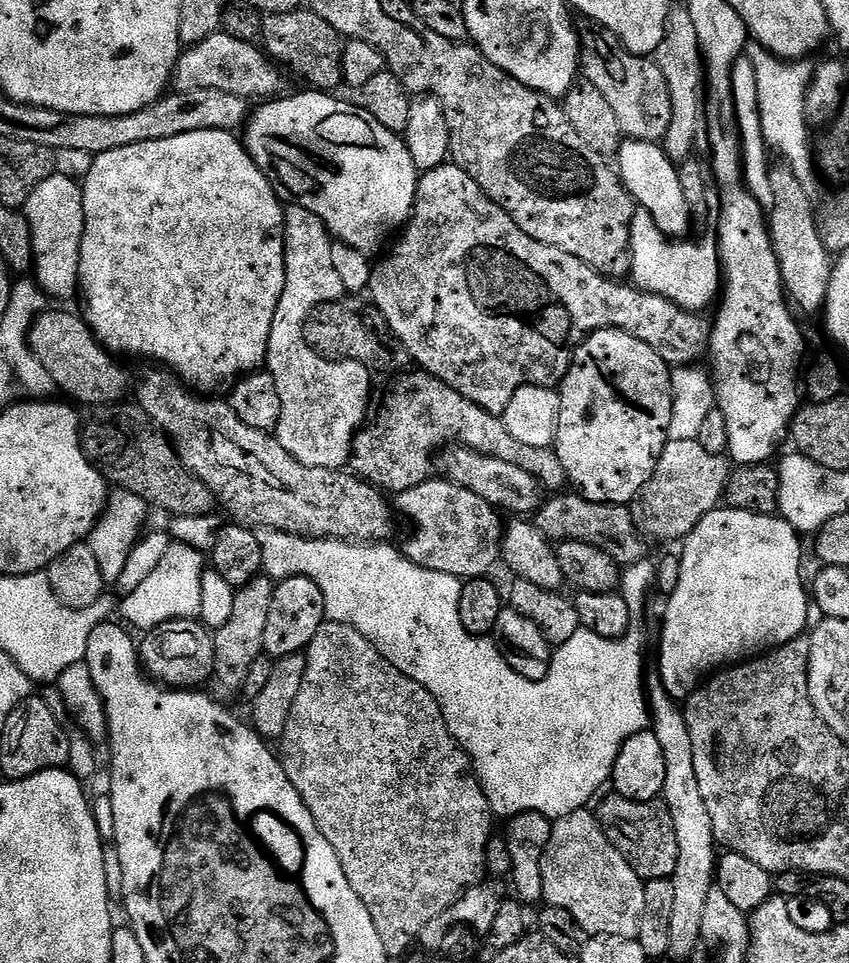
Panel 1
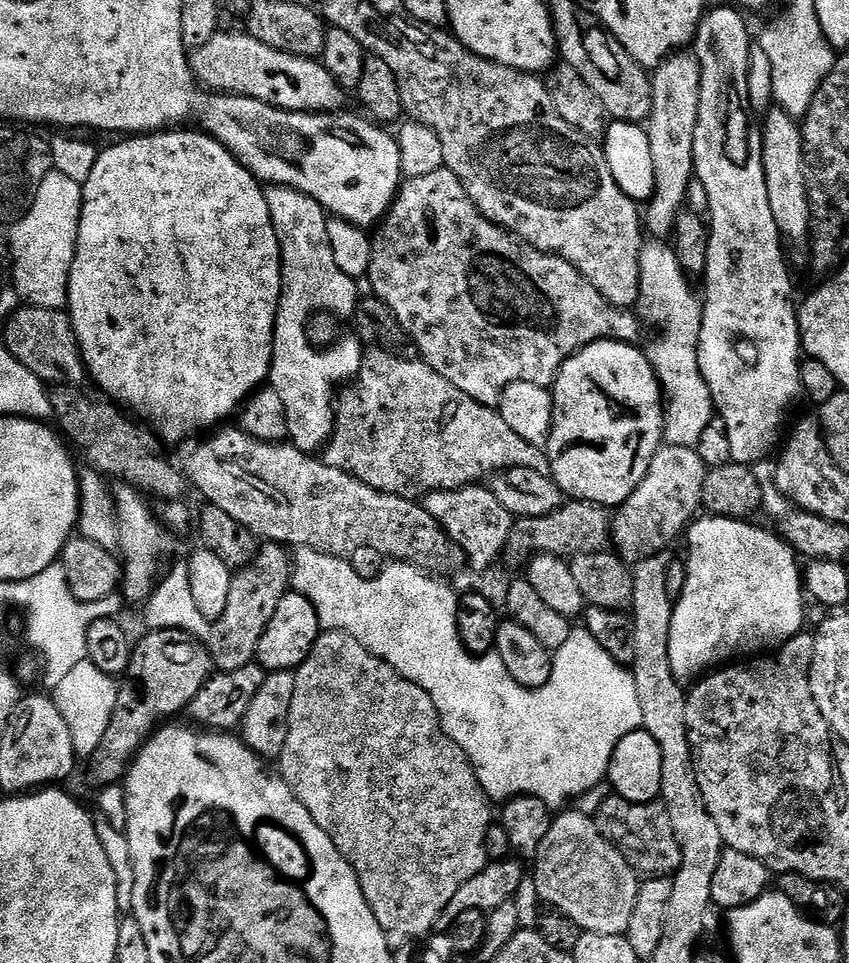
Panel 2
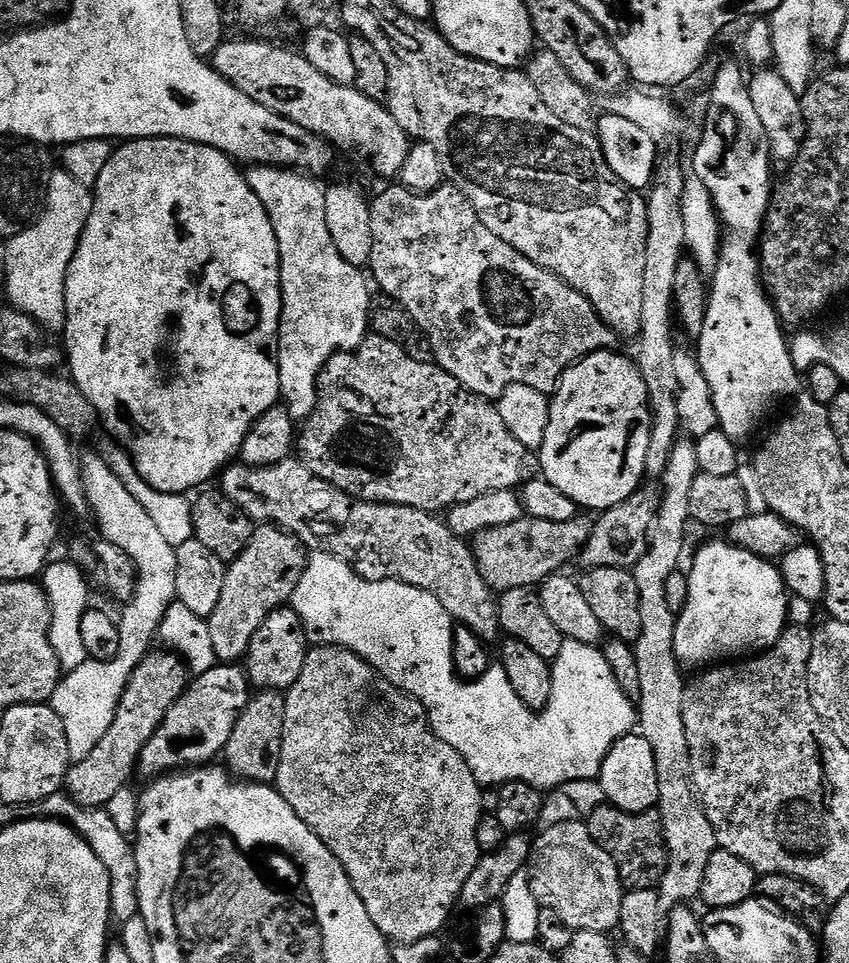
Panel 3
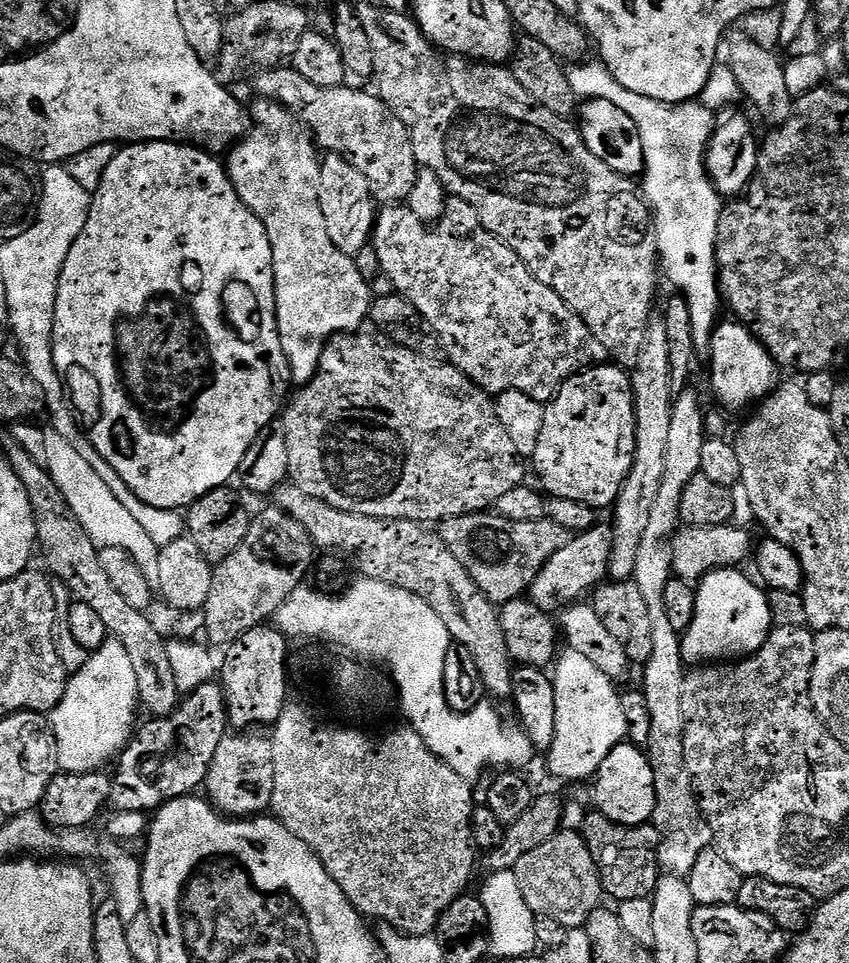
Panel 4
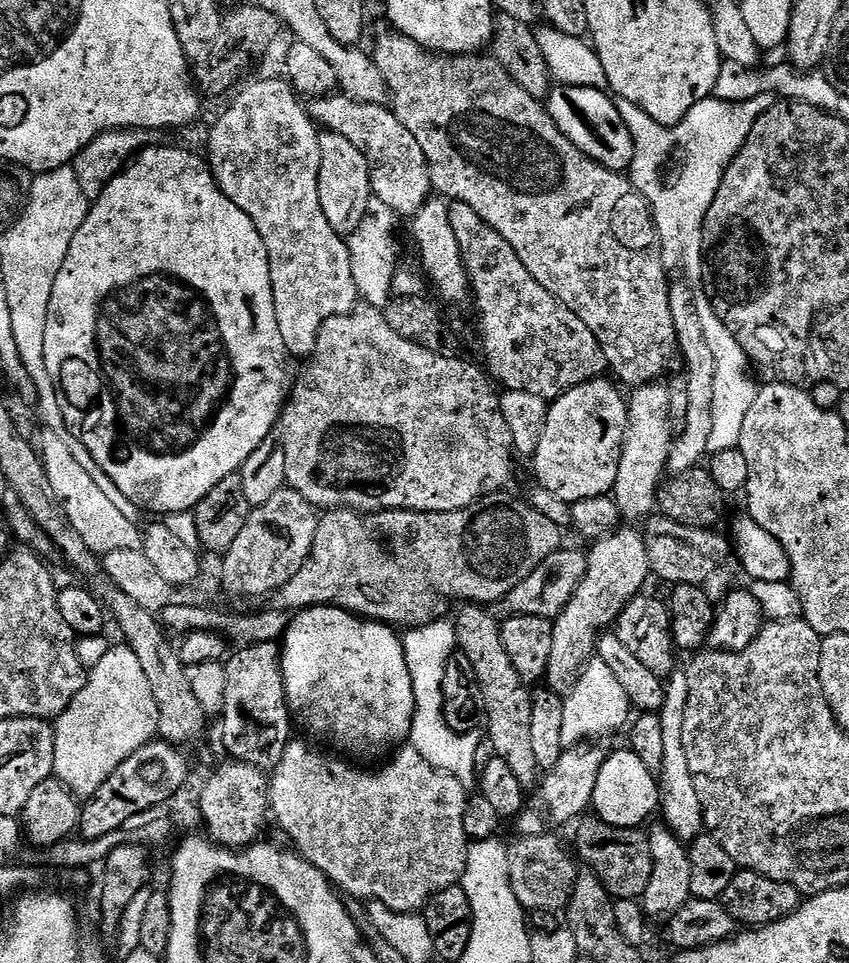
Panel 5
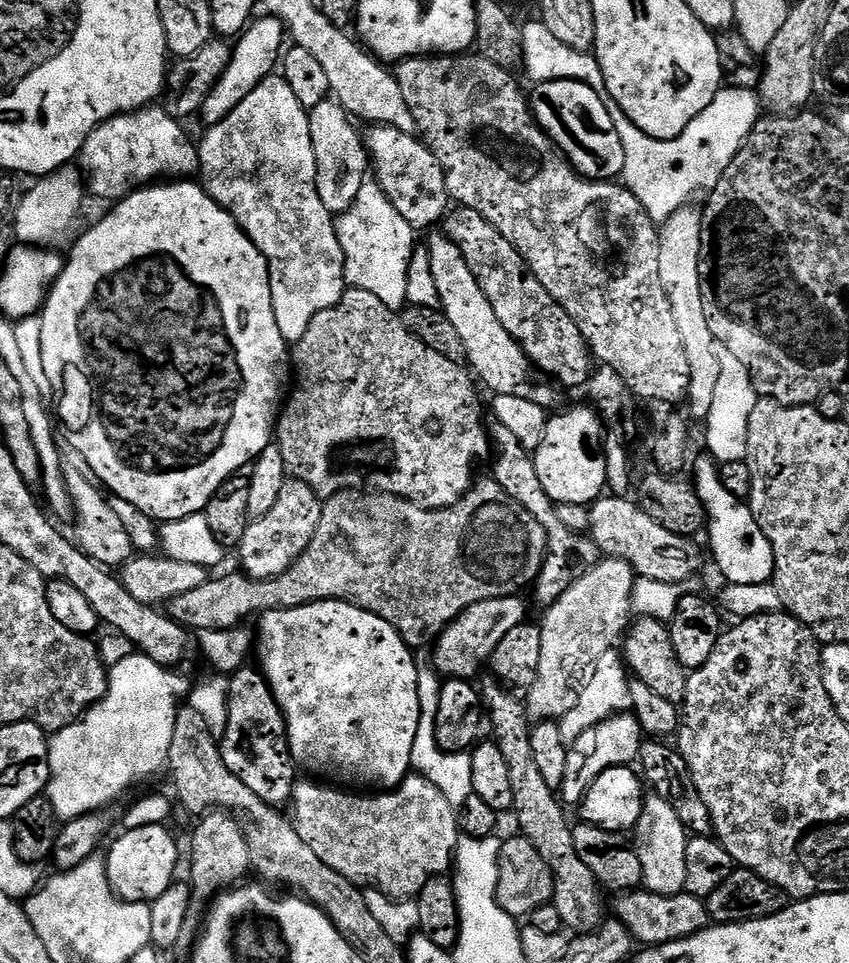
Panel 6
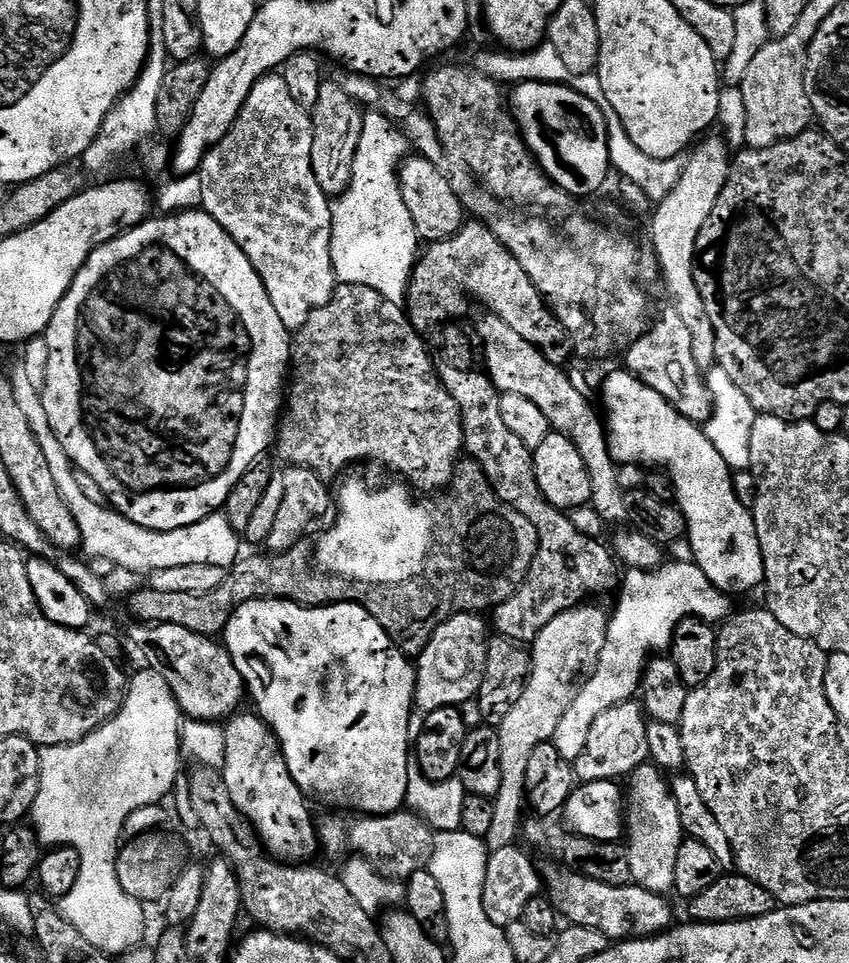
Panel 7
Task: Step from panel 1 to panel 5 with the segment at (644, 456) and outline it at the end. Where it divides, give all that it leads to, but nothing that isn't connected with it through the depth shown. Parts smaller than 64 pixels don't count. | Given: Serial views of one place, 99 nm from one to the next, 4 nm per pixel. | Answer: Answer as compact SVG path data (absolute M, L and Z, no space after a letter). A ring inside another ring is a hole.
M587 380L582 386L574 386L574 390L551 401L548 409L546 426L542 430L542 438L534 457L536 476L540 479L537 480L539 487L550 490L554 498L562 498L562 502L567 504L577 504L582 502L582 498L609 495L616 485L620 452L624 448L624 435L628 429L628 401L625 393L620 393L621 389L609 380Z

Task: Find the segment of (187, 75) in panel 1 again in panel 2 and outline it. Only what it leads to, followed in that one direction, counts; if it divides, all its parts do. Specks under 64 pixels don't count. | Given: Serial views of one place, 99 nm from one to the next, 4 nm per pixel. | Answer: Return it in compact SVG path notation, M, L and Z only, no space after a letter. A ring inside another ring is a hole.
M217 32L214 38L210 38L210 42L206 42L206 46L195 49L191 53L190 63L197 81L205 89L216 94L254 98L258 102L266 102L287 112L334 113L345 107L345 89L340 88L338 82L334 82L334 78L324 69L319 59L307 60L301 56L279 52L244 32Z

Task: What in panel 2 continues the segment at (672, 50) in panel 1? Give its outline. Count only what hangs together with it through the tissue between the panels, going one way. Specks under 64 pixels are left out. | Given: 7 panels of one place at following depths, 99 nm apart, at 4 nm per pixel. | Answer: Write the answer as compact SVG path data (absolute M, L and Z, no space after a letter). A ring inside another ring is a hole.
M673 54L651 73L651 77L652 115L646 121L646 131L650 138L650 154L654 157L654 194L643 209L642 224L649 237L668 238L676 231L676 220L679 218L682 209L687 205L684 203L688 200L688 191L691 190L692 184L694 188L696 174L694 130L698 130L698 98L702 86L700 62L692 54Z

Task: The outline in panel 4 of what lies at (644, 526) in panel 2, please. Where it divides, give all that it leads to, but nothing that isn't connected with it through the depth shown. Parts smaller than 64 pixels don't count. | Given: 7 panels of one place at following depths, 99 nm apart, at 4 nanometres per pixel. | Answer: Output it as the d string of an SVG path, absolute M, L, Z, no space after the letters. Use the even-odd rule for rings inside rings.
M597 523L582 532L573 535L542 566L538 578L534 578L530 589L530 598L534 606L541 608L543 612L556 614L562 606L575 604L581 598L587 597L597 586L605 583L608 576L608 563L612 557L612 528ZM585 595L585 596L584 596Z

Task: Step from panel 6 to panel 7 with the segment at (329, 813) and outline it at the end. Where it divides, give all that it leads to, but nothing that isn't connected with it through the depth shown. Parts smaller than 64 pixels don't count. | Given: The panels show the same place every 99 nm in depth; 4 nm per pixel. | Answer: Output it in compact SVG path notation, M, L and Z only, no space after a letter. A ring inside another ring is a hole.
M412 810L392 812L389 816L365 815L349 830L340 820L328 820L318 828L318 840L330 855L336 856L349 844L353 853L359 854L379 868L389 878L407 878L421 871L432 850L434 832L423 817Z

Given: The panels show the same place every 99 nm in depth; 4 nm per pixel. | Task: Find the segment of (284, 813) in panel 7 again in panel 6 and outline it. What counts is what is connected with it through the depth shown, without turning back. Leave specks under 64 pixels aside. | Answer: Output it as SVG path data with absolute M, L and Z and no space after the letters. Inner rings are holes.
M245 666L235 669L228 680L228 721L219 741L220 753L230 774L234 774L242 786L254 790L262 802L284 806L291 801L298 783L298 768L292 753L288 751L288 727L284 721L284 711L274 698L263 671L253 668Z

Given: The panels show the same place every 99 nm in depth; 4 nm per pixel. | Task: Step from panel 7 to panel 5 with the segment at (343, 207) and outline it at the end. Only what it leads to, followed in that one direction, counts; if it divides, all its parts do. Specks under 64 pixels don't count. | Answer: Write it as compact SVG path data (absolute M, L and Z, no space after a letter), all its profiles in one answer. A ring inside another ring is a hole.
M373 198L368 204L366 218L362 218L360 228L346 243L350 254L350 274L354 274L357 297L367 307L385 309L394 299L392 283L396 280L396 267L400 264L400 244L396 241L398 217L386 206L386 202Z

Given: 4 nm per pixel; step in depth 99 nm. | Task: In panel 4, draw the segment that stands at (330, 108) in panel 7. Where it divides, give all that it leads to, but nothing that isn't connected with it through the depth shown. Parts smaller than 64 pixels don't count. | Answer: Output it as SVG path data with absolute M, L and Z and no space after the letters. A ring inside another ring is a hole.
M328 154L321 159L318 198L322 202L322 218L326 218L330 242L334 242L342 254L354 258L369 247L378 219L378 204L372 198L370 182L362 178L362 170L354 167L347 156Z

